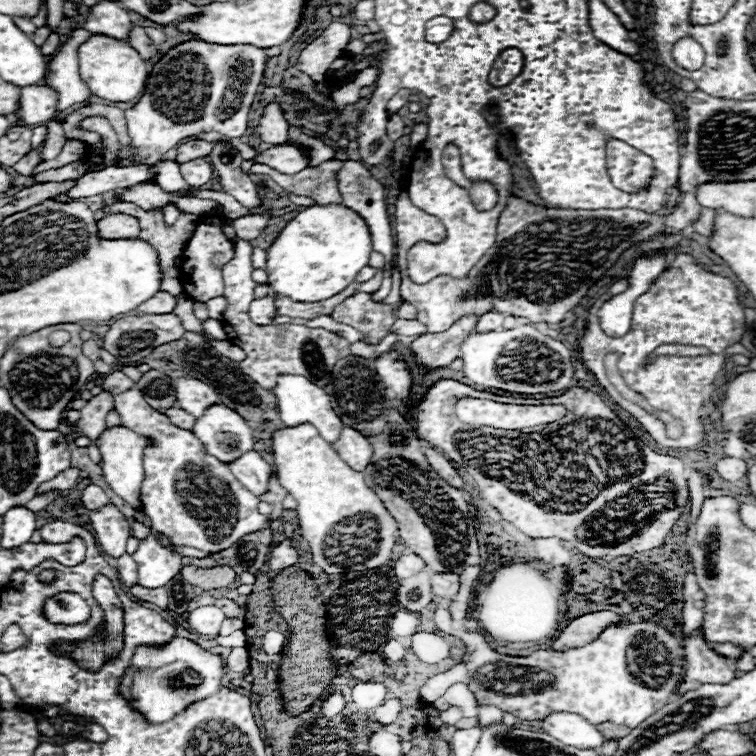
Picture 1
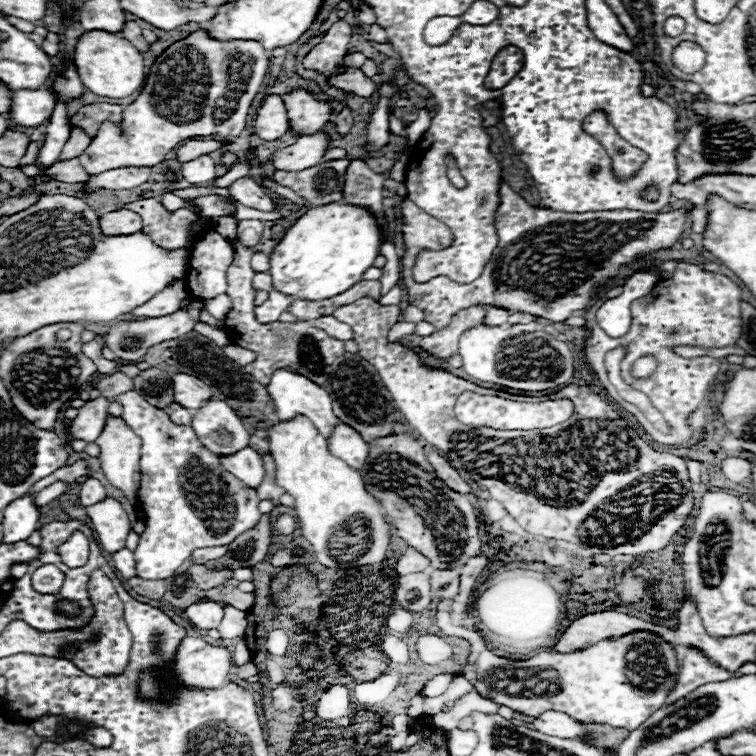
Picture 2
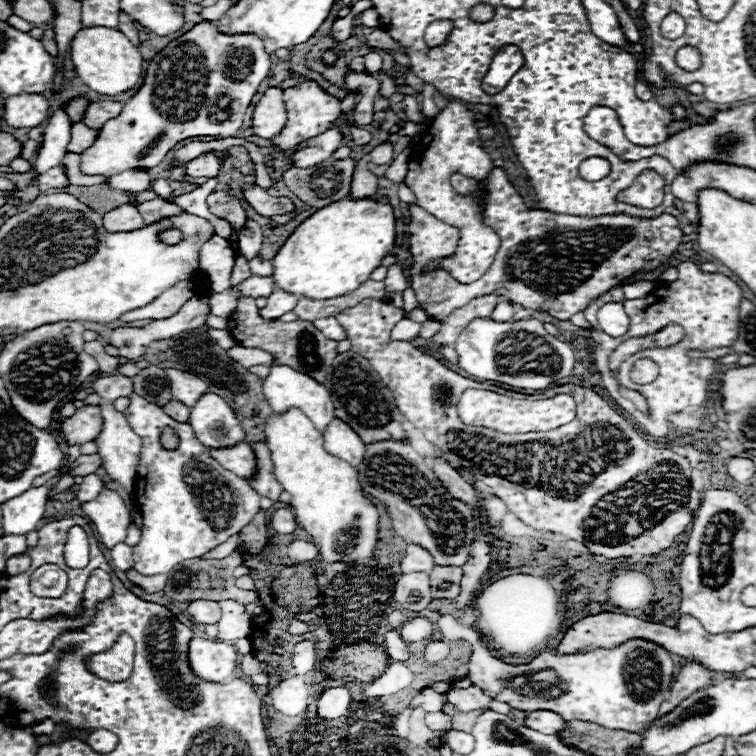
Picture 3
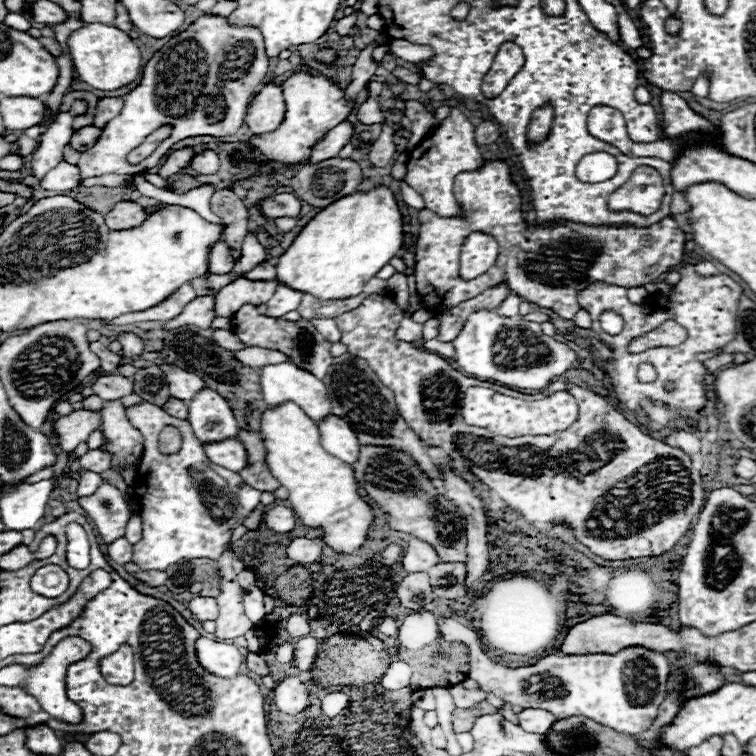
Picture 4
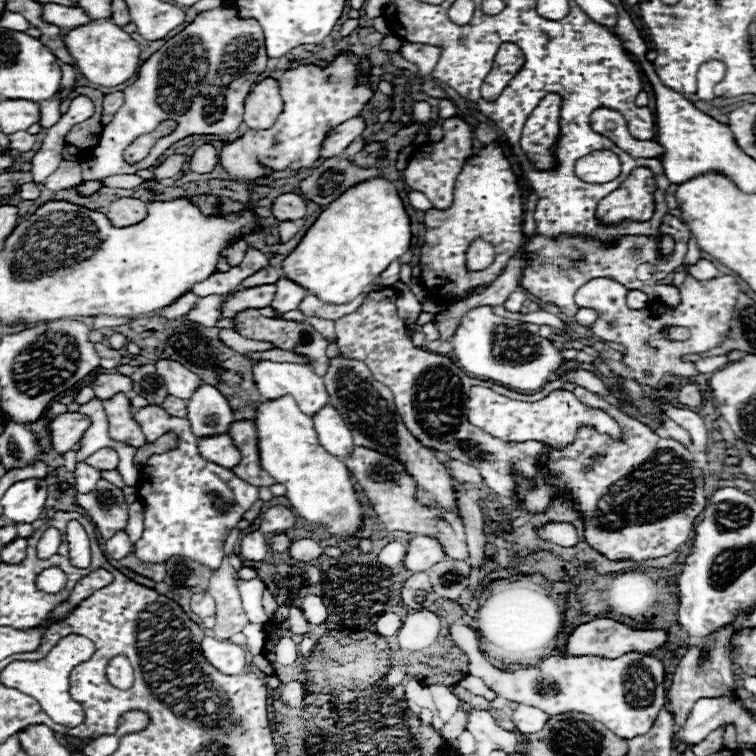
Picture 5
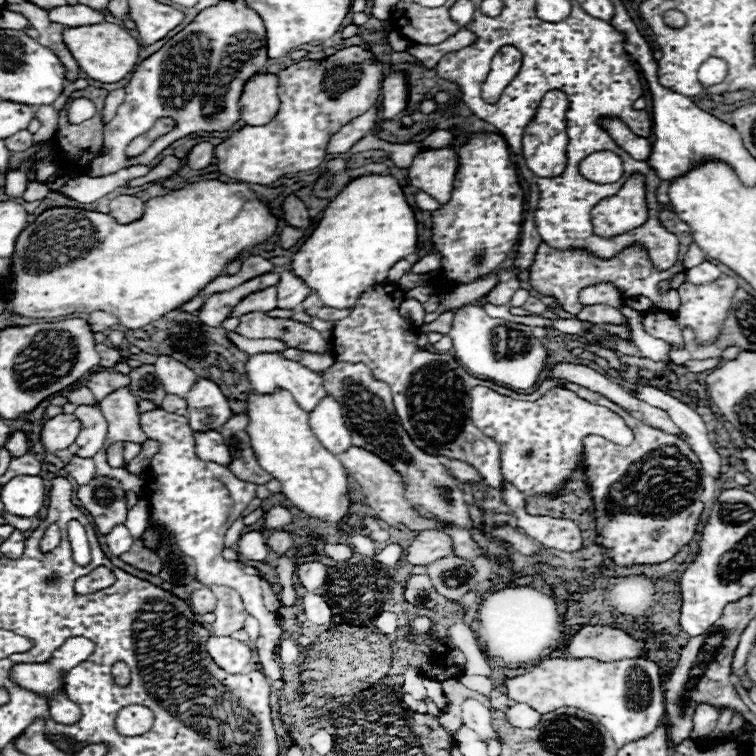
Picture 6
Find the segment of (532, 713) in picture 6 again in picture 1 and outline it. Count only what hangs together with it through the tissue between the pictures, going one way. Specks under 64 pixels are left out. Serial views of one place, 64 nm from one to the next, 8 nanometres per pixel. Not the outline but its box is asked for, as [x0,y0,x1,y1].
[540,712,604,748]

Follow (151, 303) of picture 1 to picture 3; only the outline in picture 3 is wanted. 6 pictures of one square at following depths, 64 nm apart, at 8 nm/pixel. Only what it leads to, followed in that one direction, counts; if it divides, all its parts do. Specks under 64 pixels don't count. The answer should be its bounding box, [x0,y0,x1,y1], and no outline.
[126,280,196,322]

